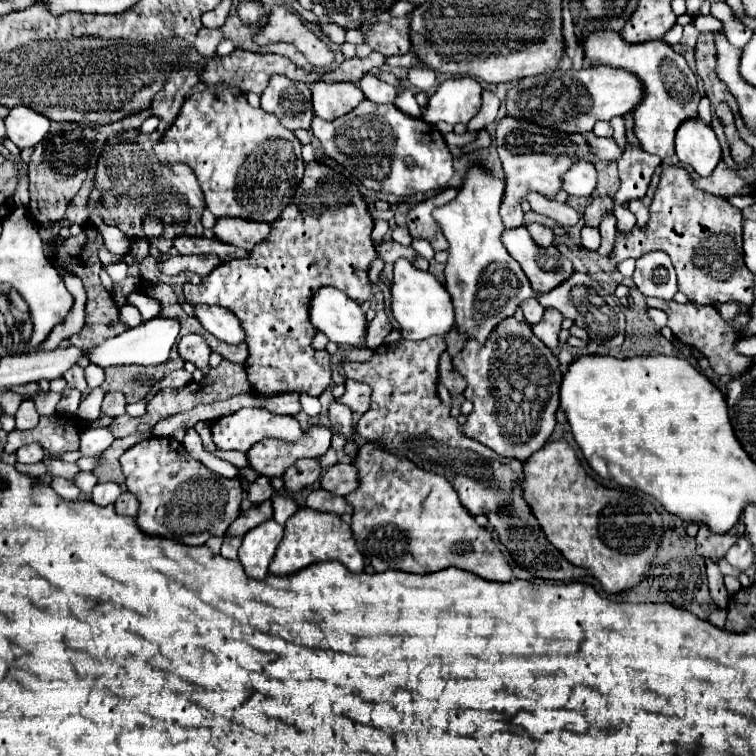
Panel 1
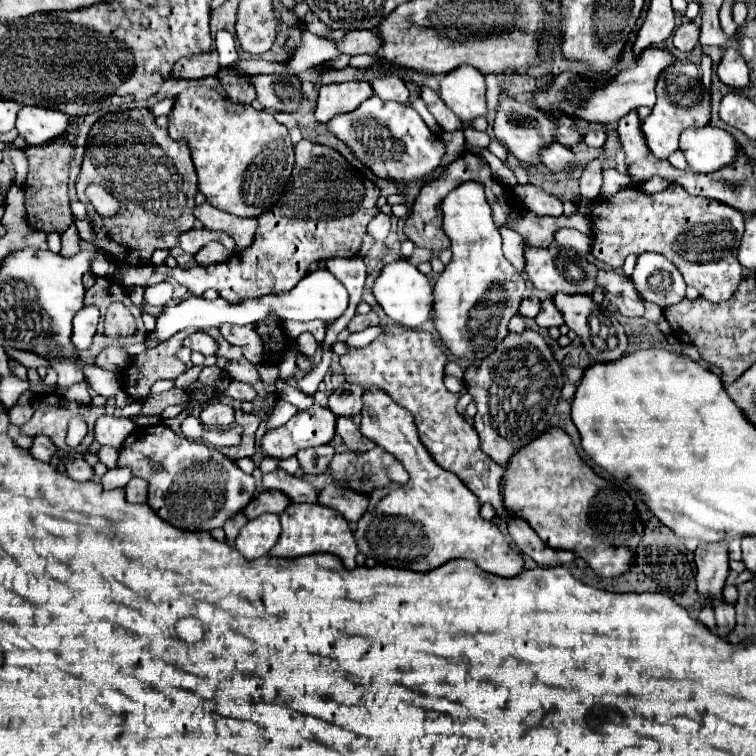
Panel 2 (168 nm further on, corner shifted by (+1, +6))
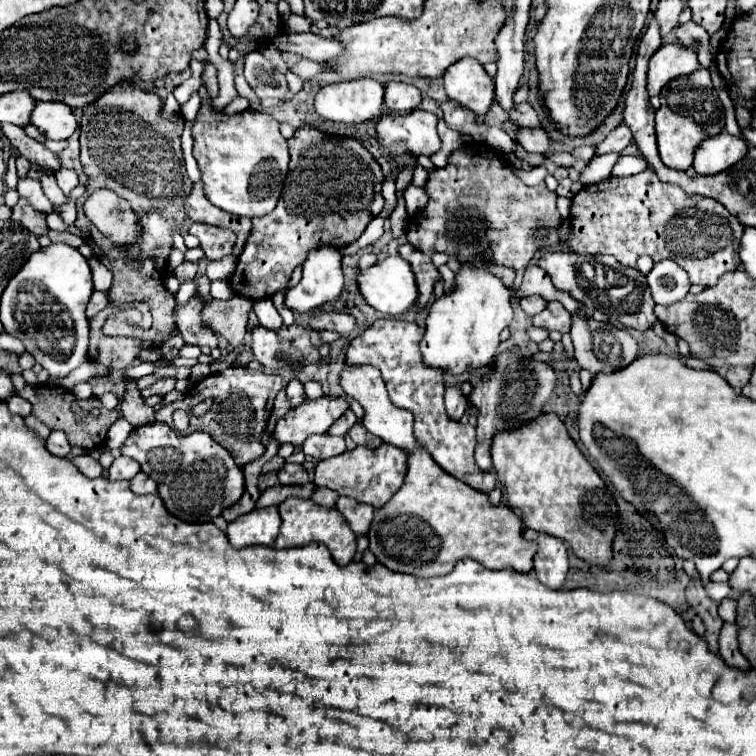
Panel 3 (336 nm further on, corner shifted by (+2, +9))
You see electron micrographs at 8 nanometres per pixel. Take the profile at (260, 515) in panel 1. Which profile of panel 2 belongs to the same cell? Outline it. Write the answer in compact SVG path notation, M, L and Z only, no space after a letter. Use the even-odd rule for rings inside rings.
M263 490L259 496L255 496L245 506L243 512L245 512L247 520L255 520L257 516L261 516L265 512L281 514L287 506L289 506L289 498L283 492L279 492L279 490Z

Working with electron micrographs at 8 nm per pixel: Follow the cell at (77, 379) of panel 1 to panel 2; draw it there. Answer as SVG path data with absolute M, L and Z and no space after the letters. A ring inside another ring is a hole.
M87 306L77 312L77 316L73 318L73 336L71 336L73 346L77 350L91 346L91 340L97 330L97 322L99 322L99 308L97 306Z

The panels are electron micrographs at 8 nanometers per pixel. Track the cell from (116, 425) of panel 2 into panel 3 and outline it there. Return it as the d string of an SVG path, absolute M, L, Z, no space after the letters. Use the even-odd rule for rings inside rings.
M118 417L118 421L110 427L110 431L108 431L108 441L106 441L106 445L110 447L110 449L114 449L114 447L122 447L122 443L126 441L126 437L130 435L130 431L132 431L132 425L124 419L124 417Z

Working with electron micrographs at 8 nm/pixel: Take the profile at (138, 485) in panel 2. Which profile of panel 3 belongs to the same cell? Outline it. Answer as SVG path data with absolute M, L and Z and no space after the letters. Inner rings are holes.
M138 473L132 481L130 481L130 485L132 485L132 491L136 493L136 495L146 495L146 493L156 493L156 489L158 489L158 485L156 485L156 481L152 481L146 473Z

